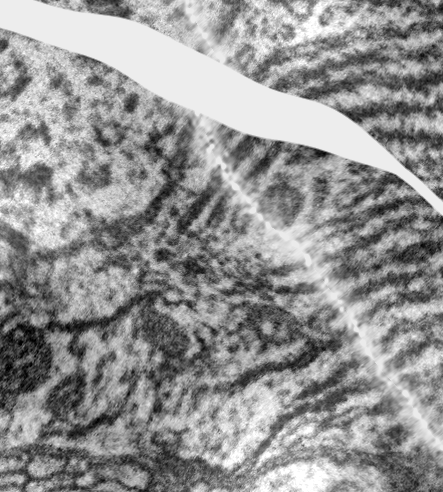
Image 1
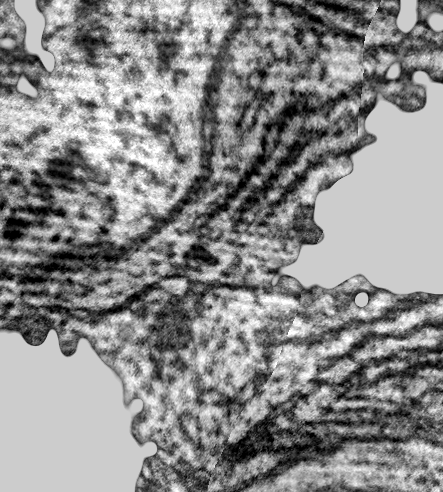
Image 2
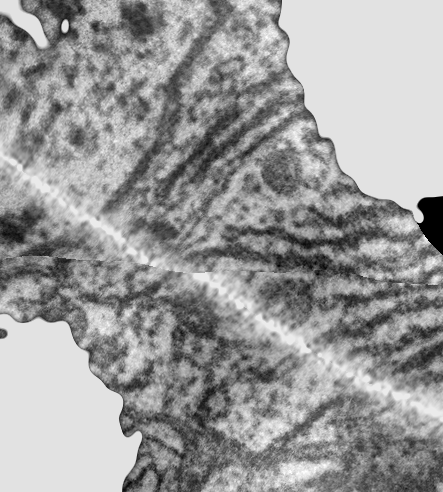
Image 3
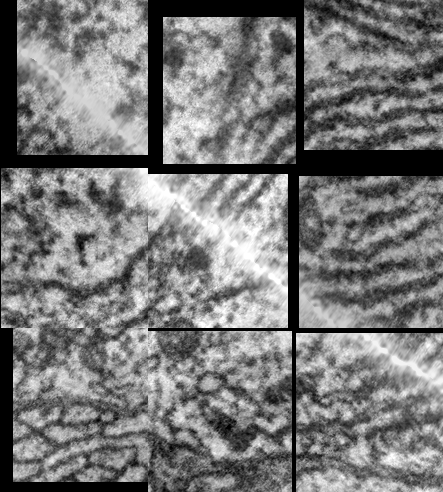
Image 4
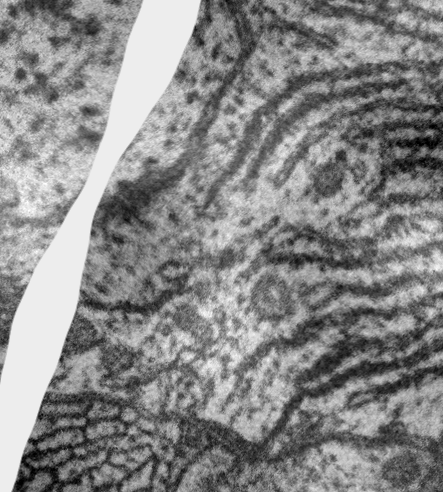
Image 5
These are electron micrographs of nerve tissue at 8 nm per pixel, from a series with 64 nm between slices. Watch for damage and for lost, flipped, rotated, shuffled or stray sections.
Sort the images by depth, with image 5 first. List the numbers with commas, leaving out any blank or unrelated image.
5, 1, 3, 2, 4

